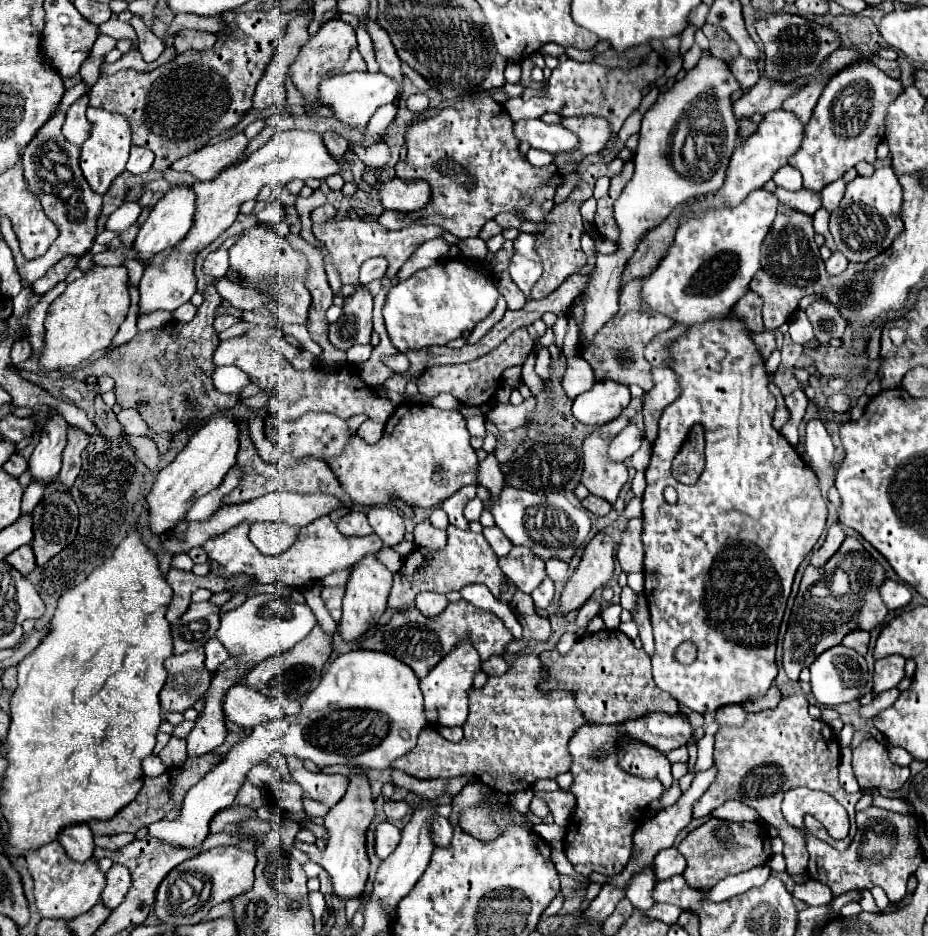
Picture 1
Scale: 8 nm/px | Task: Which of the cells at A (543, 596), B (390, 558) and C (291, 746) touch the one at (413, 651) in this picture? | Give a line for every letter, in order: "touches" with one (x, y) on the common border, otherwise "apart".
A: apart
B: apart
C: touches (394, 657)

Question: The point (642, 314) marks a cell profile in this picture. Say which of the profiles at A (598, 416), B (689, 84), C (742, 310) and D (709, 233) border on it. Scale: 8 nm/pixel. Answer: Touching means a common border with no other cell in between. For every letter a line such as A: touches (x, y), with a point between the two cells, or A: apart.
A: touches (614, 381)
B: touches (606, 322)
C: apart
D: touches (649, 307)

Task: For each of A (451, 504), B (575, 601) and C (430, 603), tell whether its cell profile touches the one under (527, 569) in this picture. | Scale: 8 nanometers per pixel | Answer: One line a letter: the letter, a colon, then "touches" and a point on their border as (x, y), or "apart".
A: apart
B: apart
C: apart

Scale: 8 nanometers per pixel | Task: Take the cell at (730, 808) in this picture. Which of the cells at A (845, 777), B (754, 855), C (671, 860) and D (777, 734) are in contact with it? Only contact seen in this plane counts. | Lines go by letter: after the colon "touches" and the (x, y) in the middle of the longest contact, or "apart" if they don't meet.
A: apart
B: touches (734, 821)
C: apart
D: touches (740, 801)

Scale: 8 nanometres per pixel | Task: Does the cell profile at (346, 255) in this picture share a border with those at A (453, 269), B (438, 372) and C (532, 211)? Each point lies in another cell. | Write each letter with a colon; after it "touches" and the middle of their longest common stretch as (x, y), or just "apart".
A: touches (390, 289)
B: apart
C: touches (409, 225)

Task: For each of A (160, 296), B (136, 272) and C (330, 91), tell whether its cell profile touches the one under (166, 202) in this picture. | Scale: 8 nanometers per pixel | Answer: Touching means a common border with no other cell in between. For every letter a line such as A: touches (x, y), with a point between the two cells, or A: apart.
A: touches (192, 218)
B: touches (140, 263)
C: apart

